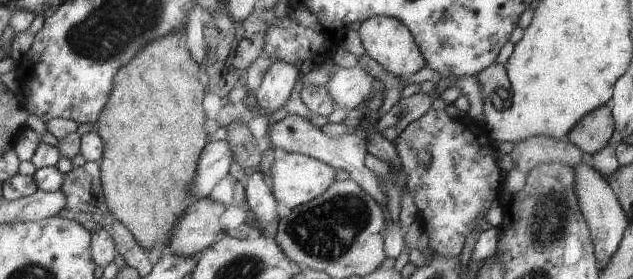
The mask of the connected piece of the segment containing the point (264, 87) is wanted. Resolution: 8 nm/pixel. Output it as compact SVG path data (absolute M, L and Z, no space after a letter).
M272 61L255 90L261 111L270 112L283 106L299 76L299 71L292 64Z

